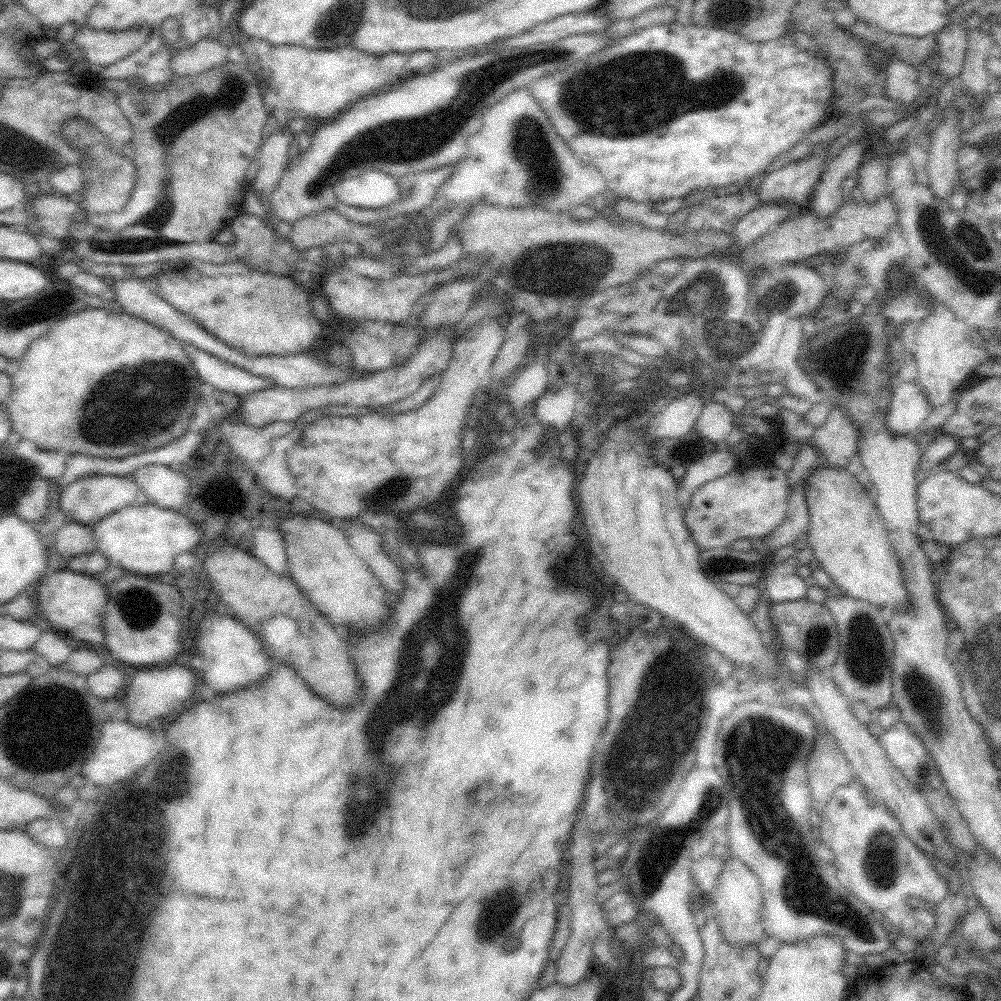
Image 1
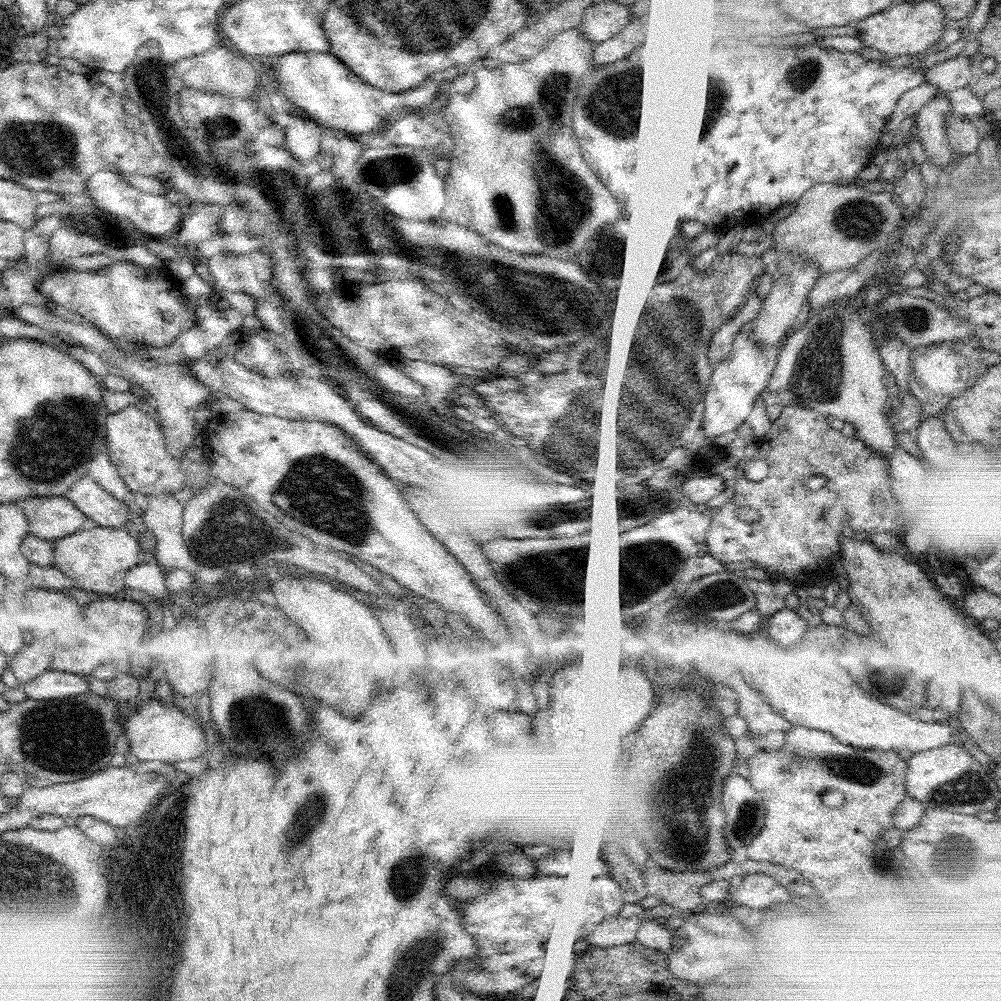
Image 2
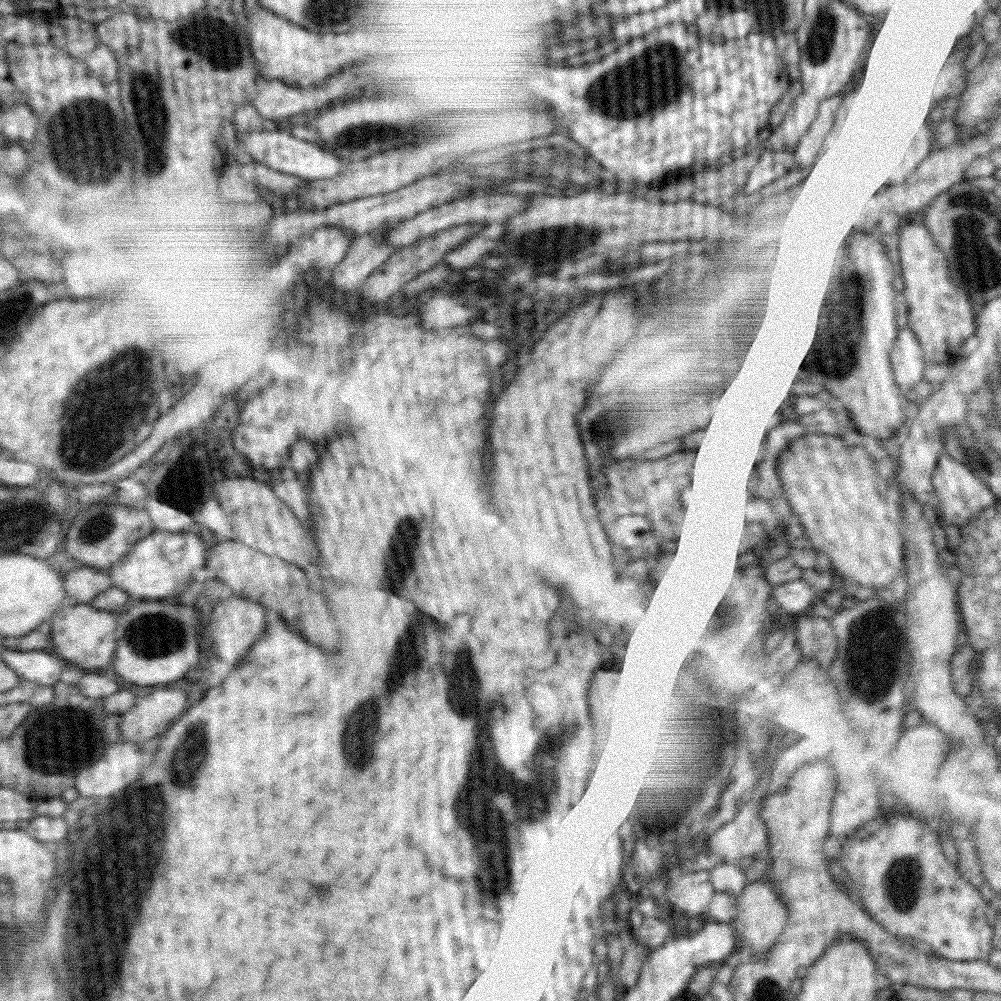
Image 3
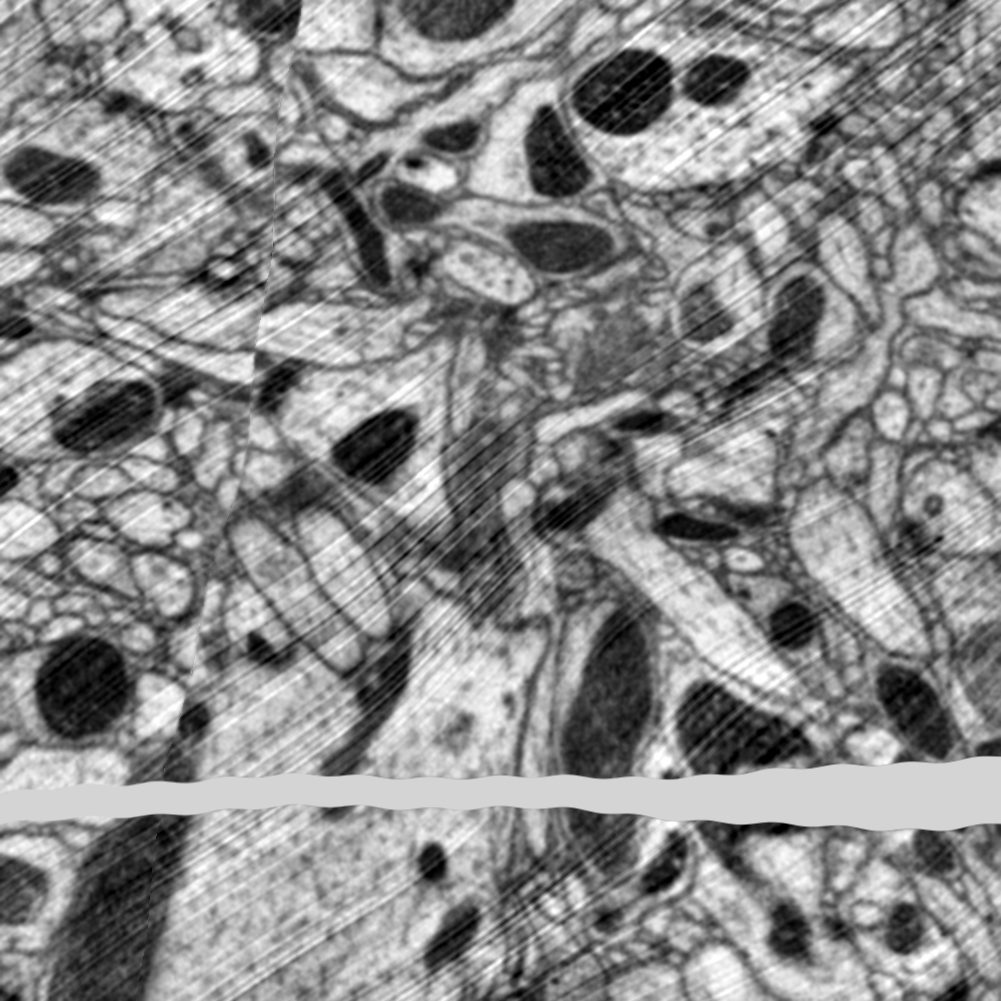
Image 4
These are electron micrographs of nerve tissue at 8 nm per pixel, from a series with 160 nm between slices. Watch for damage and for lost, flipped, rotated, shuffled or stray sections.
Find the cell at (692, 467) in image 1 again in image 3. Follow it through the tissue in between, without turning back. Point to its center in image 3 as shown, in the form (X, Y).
(698, 412)

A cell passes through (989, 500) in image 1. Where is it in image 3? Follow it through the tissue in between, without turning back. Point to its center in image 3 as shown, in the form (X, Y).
(962, 491)

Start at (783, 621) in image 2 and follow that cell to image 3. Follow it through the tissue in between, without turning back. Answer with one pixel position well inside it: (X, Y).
(794, 597)

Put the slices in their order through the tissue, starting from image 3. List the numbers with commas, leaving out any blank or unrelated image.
3, 1, 4, 2

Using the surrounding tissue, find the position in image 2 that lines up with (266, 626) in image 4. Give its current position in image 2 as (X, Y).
(252, 666)

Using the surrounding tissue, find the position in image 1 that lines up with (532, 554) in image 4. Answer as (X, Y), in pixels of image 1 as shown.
(574, 603)

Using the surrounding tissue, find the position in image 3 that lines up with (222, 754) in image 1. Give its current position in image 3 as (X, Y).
(233, 746)

